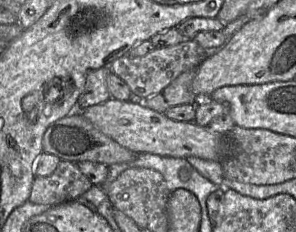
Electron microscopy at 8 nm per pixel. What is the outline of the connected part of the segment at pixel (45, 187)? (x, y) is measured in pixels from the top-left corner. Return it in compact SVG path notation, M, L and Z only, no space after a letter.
M61 160L49 176L35 176L28 201L51 207L73 201L92 187L76 162Z

